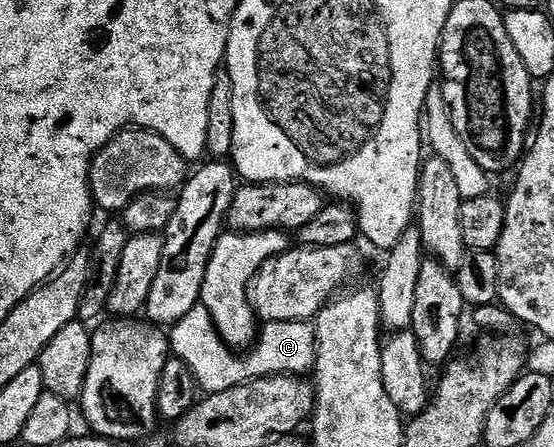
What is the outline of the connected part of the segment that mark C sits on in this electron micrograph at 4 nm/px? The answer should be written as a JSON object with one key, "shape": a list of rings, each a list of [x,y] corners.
{"shape":[[[200,305],[189,309],[189,313],[185,313],[185,317],[170,328],[169,347],[174,358],[185,361],[185,365],[193,369],[193,377],[197,377],[200,388],[216,395],[250,379],[265,379],[269,375],[306,376],[315,365],[315,328],[307,321],[263,323],[250,350],[240,353],[219,335],[211,310]]]}

